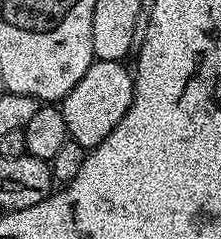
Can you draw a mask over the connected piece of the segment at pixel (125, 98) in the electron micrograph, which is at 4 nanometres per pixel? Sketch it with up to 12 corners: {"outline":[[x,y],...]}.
{"outline":[[95,59],[60,108],[92,150],[124,119],[135,74]]}

